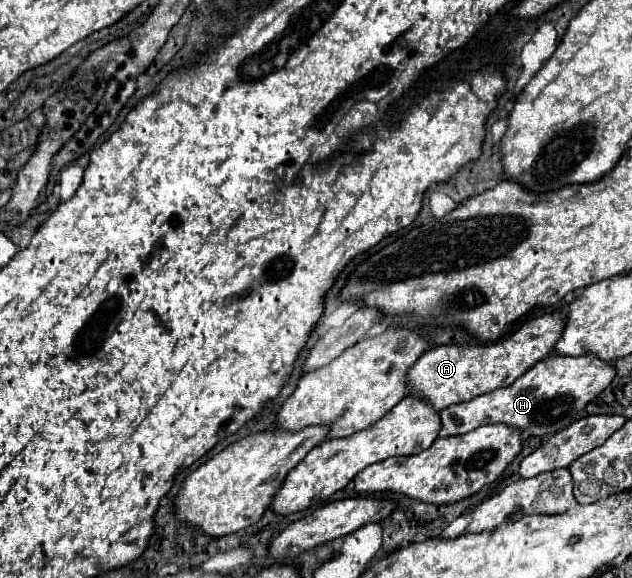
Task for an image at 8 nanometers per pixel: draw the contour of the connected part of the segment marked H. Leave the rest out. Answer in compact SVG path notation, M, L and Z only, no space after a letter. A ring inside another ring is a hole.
M551 354L545 360L537 362L529 368L523 376L519 376L511 386L497 388L493 392L481 394L469 402L447 406L441 412L443 428L439 436L457 436L485 424L511 424L521 430L527 430L527 436L543 436L555 434L557 430L565 428L567 424L575 422L579 412L599 394L603 392L611 380L615 378L615 368L597 358L595 354L589 356L559 356Z

